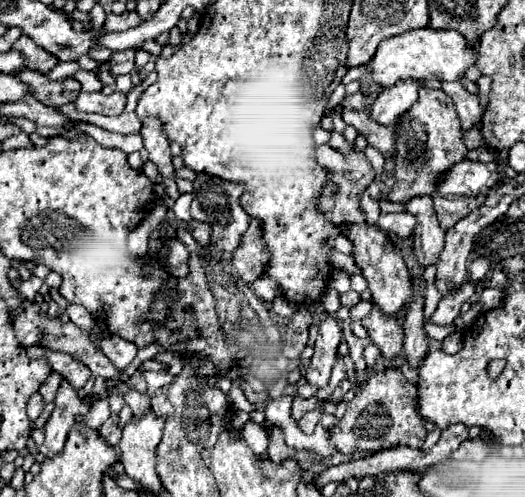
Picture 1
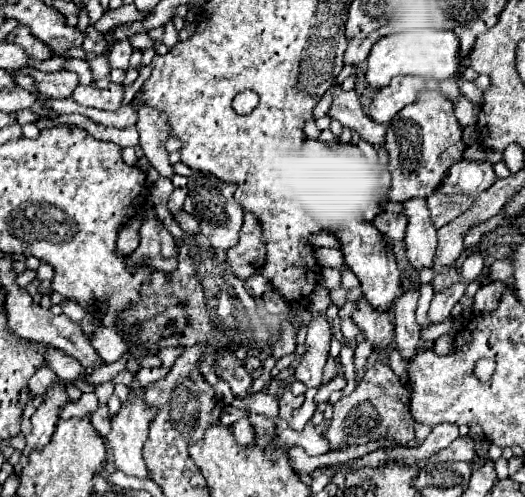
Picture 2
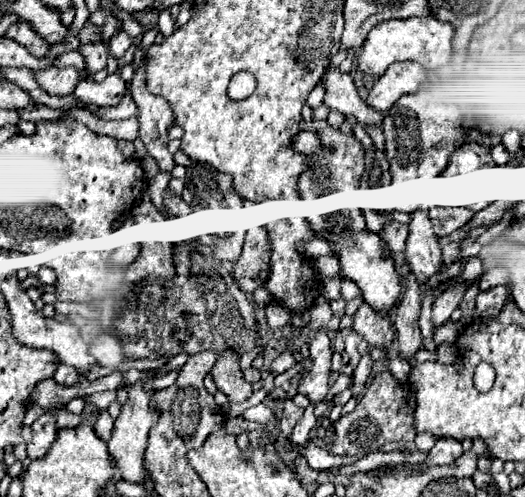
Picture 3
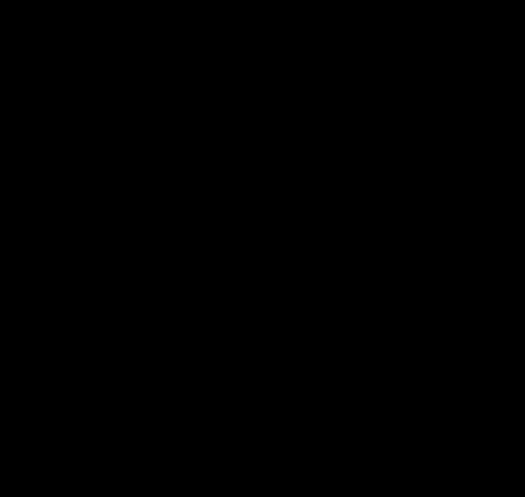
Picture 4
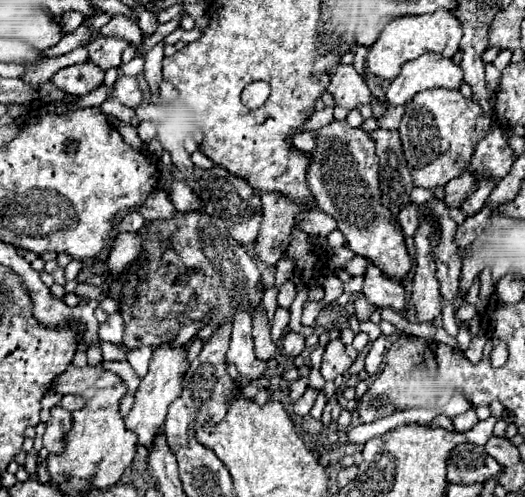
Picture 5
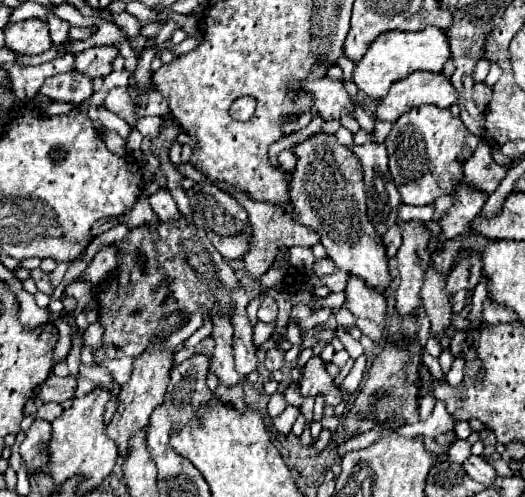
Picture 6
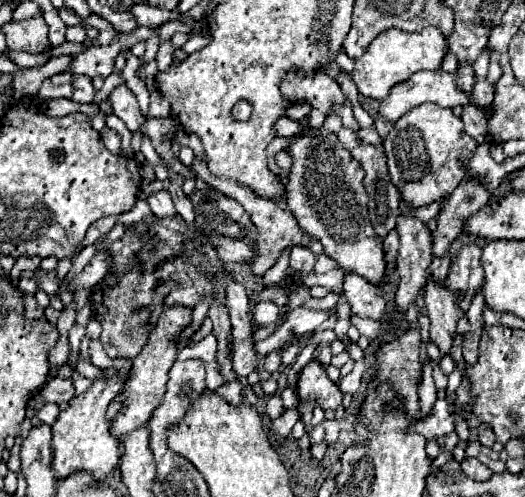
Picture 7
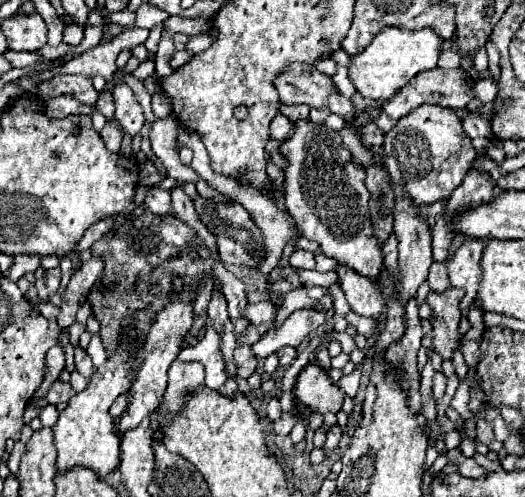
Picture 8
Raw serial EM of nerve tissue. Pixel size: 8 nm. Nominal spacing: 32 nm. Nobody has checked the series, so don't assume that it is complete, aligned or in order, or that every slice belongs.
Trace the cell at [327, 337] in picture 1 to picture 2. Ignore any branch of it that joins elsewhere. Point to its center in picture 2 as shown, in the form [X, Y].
[309, 372]

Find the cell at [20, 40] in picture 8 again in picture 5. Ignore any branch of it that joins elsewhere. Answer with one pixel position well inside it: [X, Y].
[41, 31]

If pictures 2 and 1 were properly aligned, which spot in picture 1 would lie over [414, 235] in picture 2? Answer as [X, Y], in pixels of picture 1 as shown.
[421, 236]

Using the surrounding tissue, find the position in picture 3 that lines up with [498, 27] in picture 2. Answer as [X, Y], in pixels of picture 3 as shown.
[496, 18]

